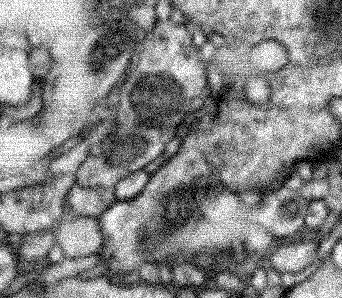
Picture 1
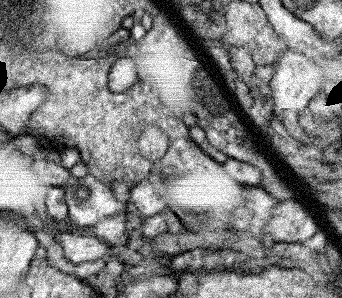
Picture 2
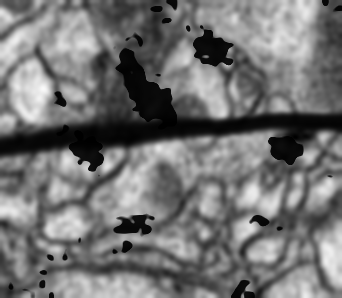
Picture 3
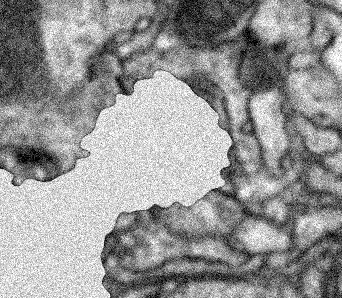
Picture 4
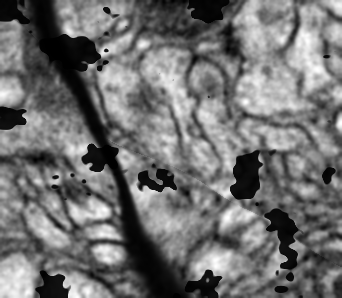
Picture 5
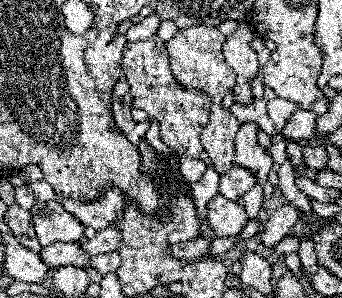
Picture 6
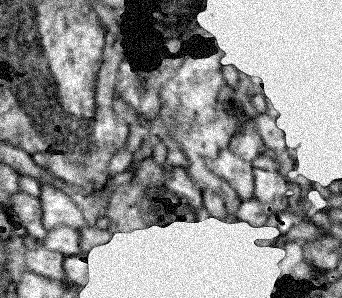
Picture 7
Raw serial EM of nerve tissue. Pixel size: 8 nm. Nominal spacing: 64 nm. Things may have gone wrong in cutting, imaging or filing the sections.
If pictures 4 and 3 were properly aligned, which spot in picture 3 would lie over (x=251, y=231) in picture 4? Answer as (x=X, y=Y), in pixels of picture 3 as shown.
(x=83, y=219)

